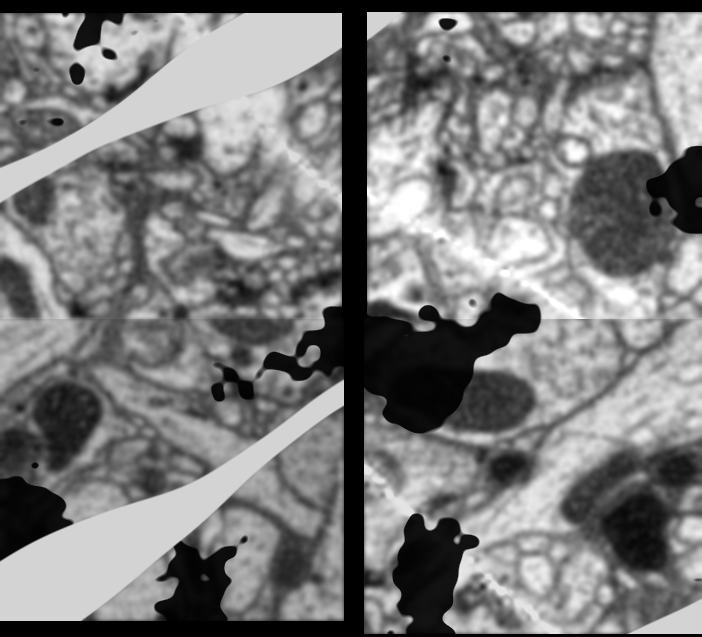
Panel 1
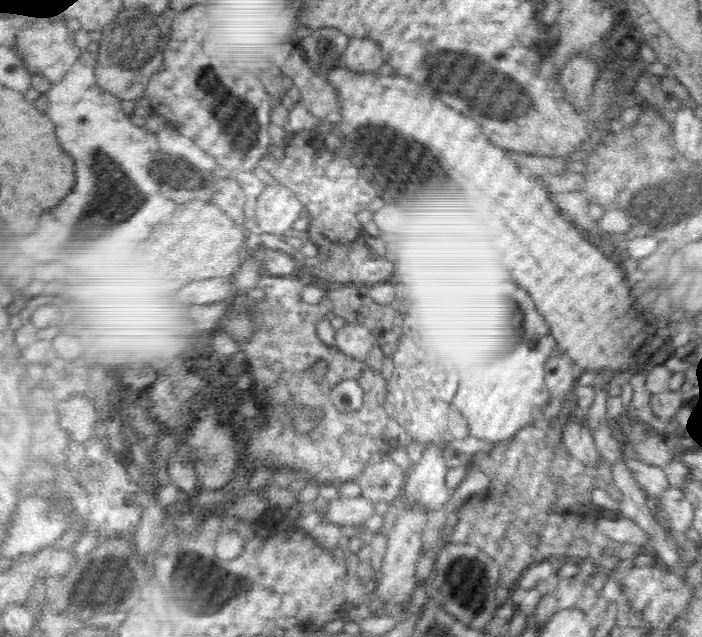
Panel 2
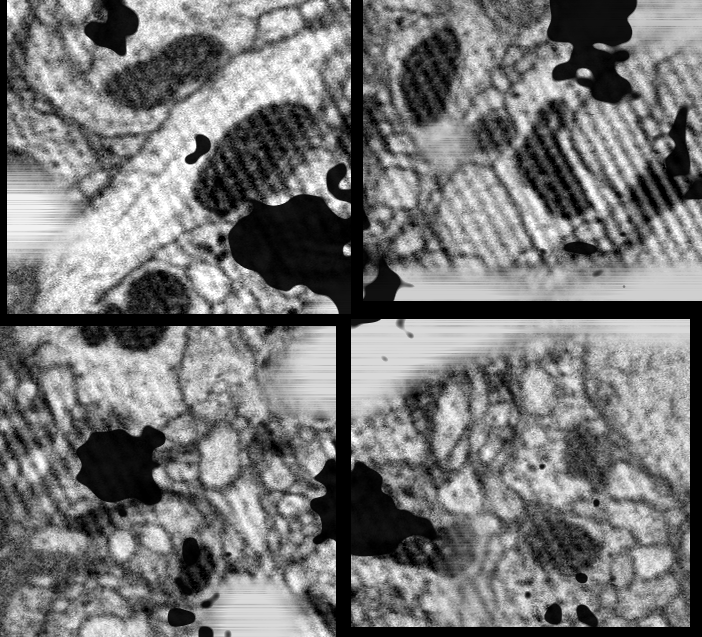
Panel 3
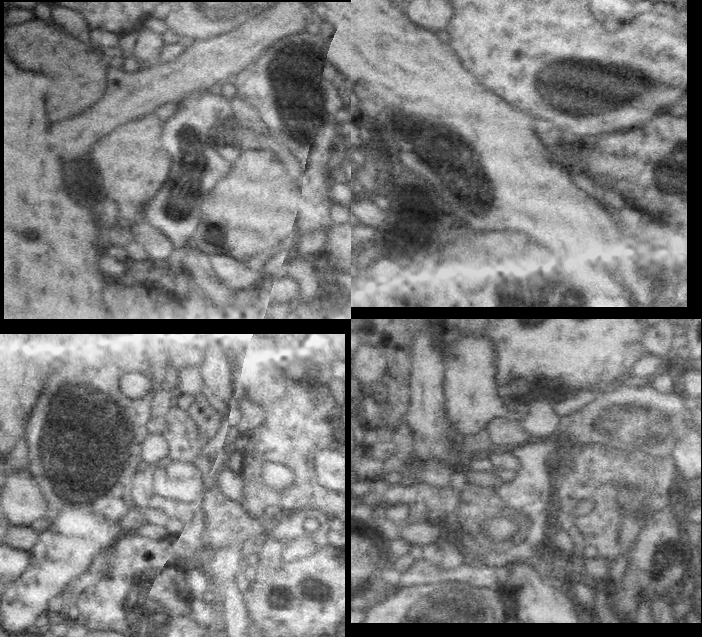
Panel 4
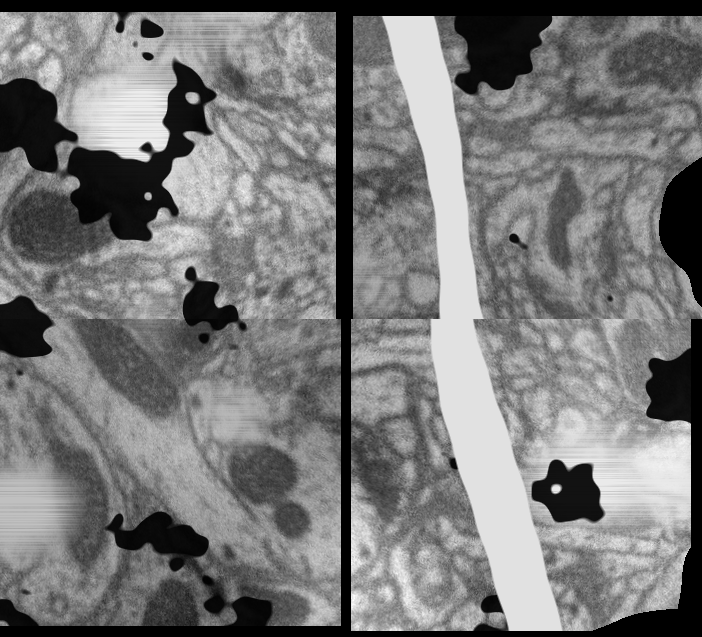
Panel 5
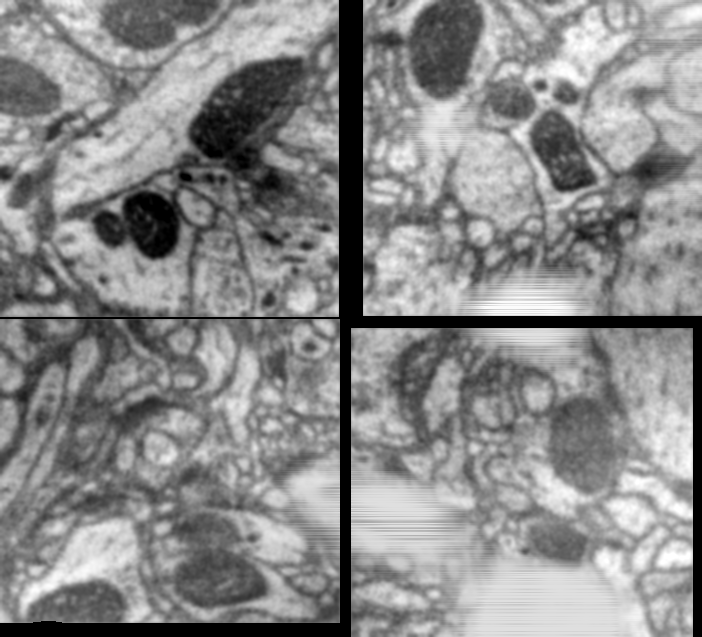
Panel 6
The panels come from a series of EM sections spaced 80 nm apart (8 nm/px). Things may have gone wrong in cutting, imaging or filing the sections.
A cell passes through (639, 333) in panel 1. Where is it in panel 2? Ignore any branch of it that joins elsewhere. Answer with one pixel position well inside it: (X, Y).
(364, 55)

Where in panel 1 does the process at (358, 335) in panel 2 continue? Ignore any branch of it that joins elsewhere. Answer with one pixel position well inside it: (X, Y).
(312, 120)

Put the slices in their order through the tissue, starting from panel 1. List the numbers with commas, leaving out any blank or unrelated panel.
1, 4, 5, 6, 3, 2

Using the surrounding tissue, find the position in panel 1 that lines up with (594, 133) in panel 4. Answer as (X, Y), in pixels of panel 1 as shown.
(473, 446)

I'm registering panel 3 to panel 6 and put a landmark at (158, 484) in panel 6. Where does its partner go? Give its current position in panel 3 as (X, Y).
(163, 572)

